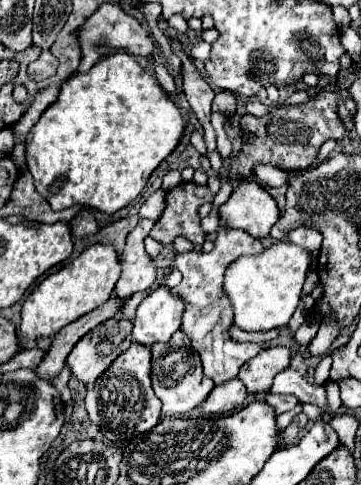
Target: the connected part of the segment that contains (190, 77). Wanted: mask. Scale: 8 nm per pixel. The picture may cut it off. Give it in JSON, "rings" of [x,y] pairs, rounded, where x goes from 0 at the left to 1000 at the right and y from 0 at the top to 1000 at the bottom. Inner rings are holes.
{"rings":[[[471,80],[471,93],[482,101],[482,109],[504,122],[504,167],[510,167],[510,192],[515,204],[532,221],[532,229],[543,233],[554,258],[565,262],[565,291],[571,291],[571,307],[576,315],[587,315],[598,307],[598,278],[593,278],[593,262],[582,258],[582,221],[587,221],[587,204],[593,204],[593,188],[576,175],[576,167],[560,159],[560,151],[537,138],[532,122],[504,105],[499,85]]]}

